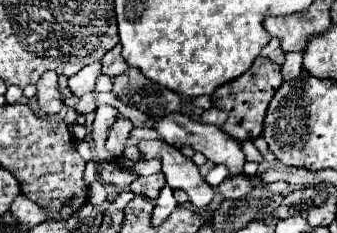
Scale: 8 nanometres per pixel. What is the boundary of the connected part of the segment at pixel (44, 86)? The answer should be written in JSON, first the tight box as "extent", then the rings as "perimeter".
{"extent":[37,70,63,114],"perimeter":[[[55,70],[45,72],[37,82],[37,100],[39,108],[45,114],[59,114],[63,108],[63,94],[59,90],[59,74]]]}

